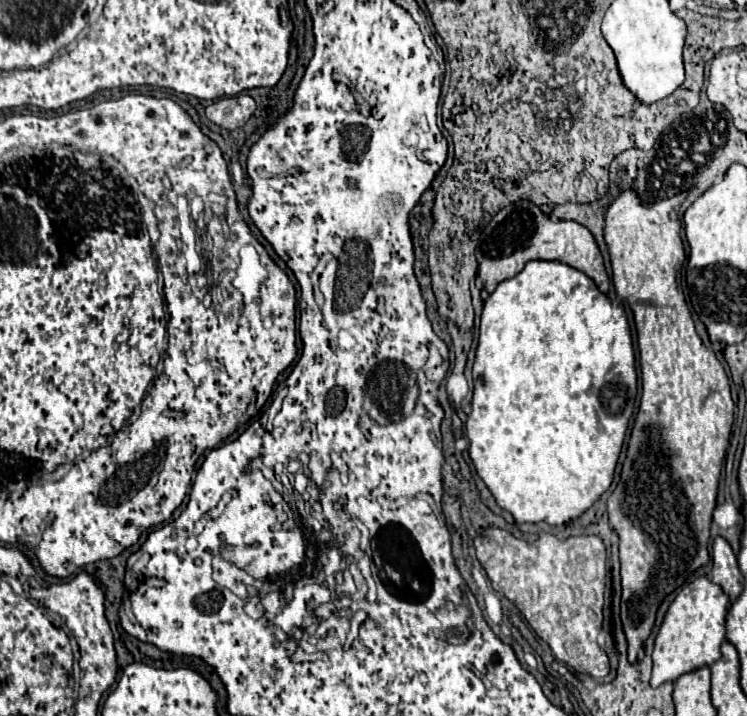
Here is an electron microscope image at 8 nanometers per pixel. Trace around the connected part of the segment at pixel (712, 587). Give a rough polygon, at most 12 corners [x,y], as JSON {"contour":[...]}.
{"contour":[[680,588],[656,636],[654,688],[722,656],[728,596]]}

